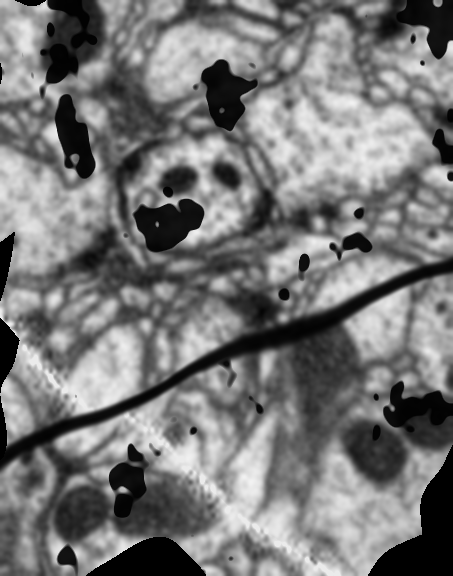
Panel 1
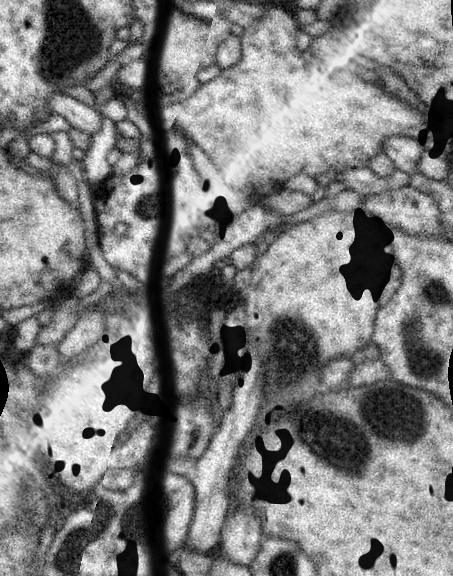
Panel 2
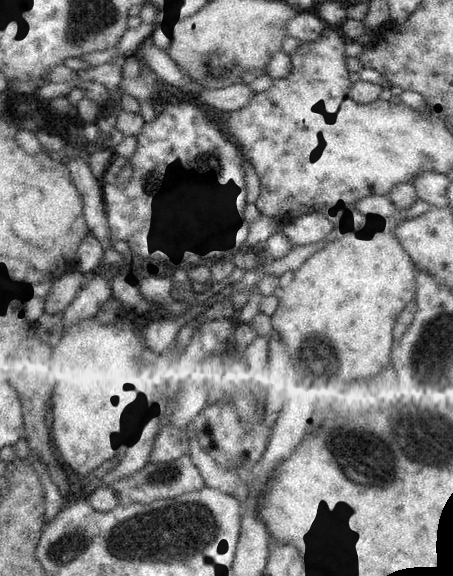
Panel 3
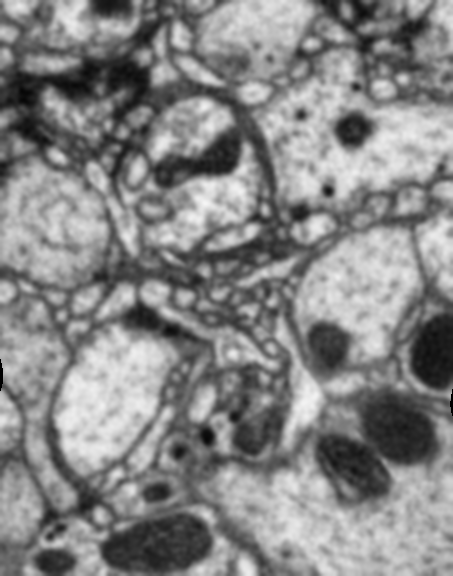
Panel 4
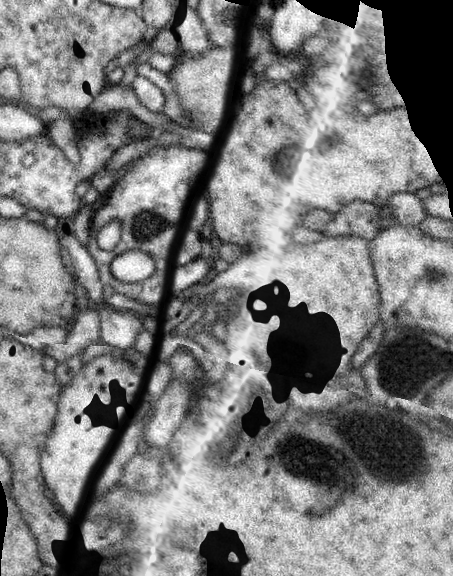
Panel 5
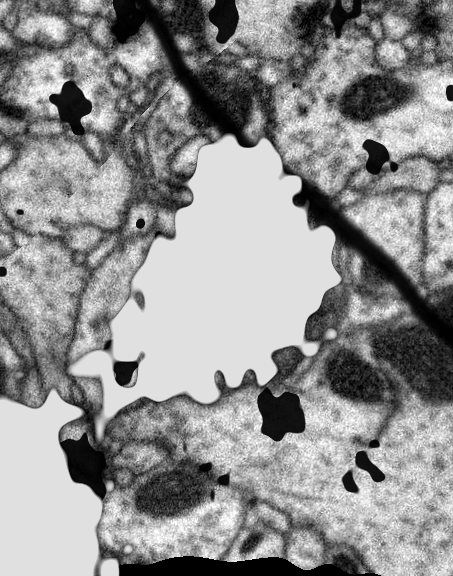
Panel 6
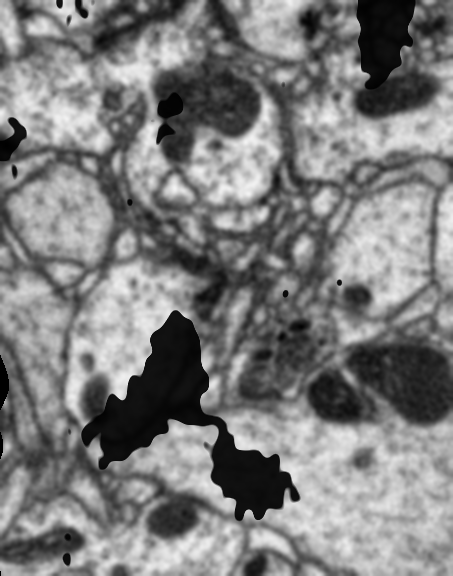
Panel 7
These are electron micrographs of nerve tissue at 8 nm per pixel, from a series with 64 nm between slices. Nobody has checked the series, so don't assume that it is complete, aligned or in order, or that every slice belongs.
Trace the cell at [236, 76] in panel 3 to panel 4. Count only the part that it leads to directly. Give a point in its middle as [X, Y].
[251, 36]

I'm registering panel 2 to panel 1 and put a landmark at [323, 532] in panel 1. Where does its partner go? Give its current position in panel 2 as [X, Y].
[292, 528]

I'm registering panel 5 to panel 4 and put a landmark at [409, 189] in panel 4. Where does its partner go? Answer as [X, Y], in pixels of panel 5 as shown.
[358, 203]

